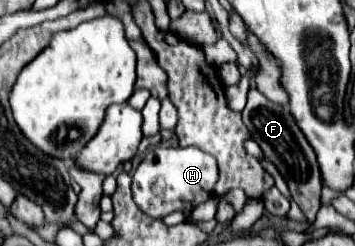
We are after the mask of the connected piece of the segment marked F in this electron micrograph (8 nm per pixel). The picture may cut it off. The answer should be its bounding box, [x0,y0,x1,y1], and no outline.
[243,89,323,223]

